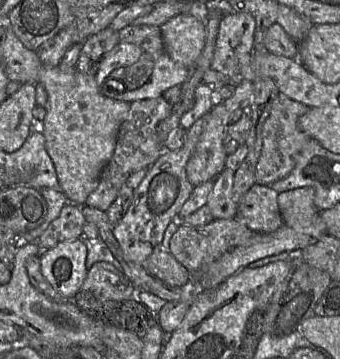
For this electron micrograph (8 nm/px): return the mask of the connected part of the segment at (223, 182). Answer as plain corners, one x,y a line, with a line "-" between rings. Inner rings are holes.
226,167
214,179
207,202
214,219
233,219
238,216
239,204
234,201
234,176
235,171

